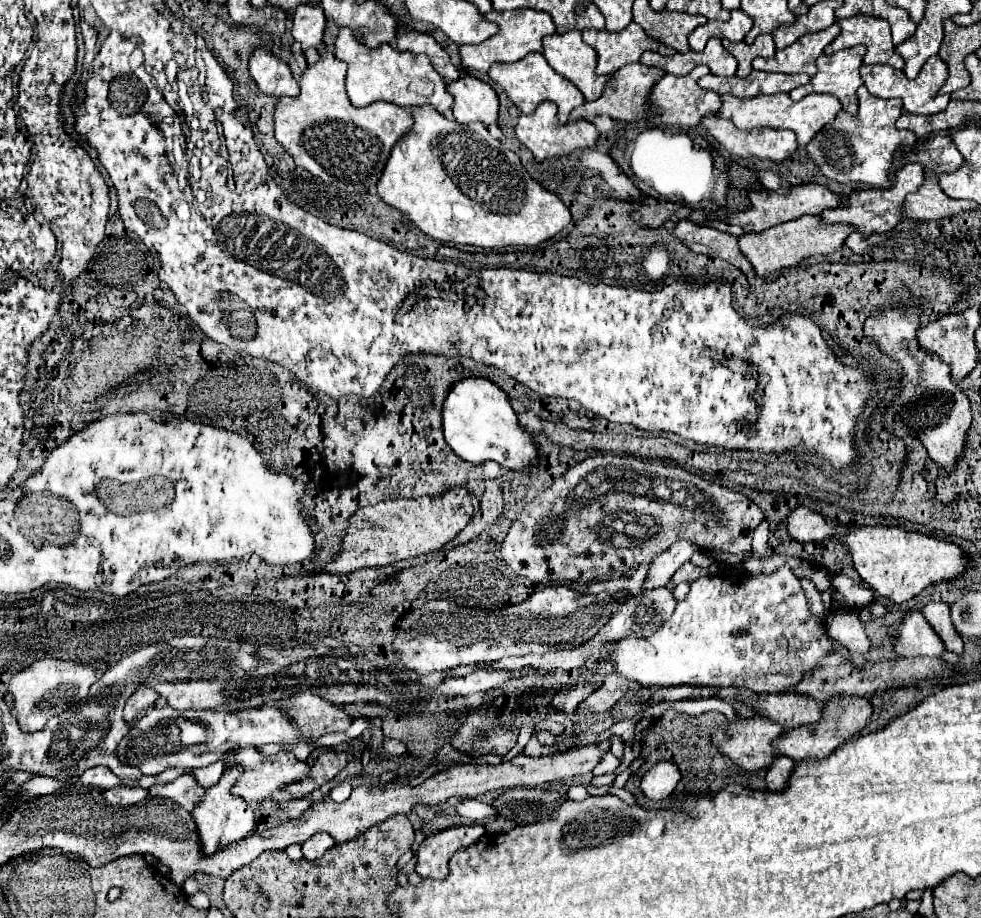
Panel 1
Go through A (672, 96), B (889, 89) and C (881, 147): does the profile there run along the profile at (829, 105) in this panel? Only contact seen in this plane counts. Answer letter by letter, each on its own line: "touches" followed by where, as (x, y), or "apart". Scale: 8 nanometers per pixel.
A: touches (721, 103)
B: apart
C: touches (823, 127)

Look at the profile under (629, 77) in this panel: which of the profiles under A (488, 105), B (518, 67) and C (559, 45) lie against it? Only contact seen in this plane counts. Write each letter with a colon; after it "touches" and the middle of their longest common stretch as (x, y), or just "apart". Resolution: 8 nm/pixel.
A: apart
B: touches (574, 108)
C: touches (603, 91)

